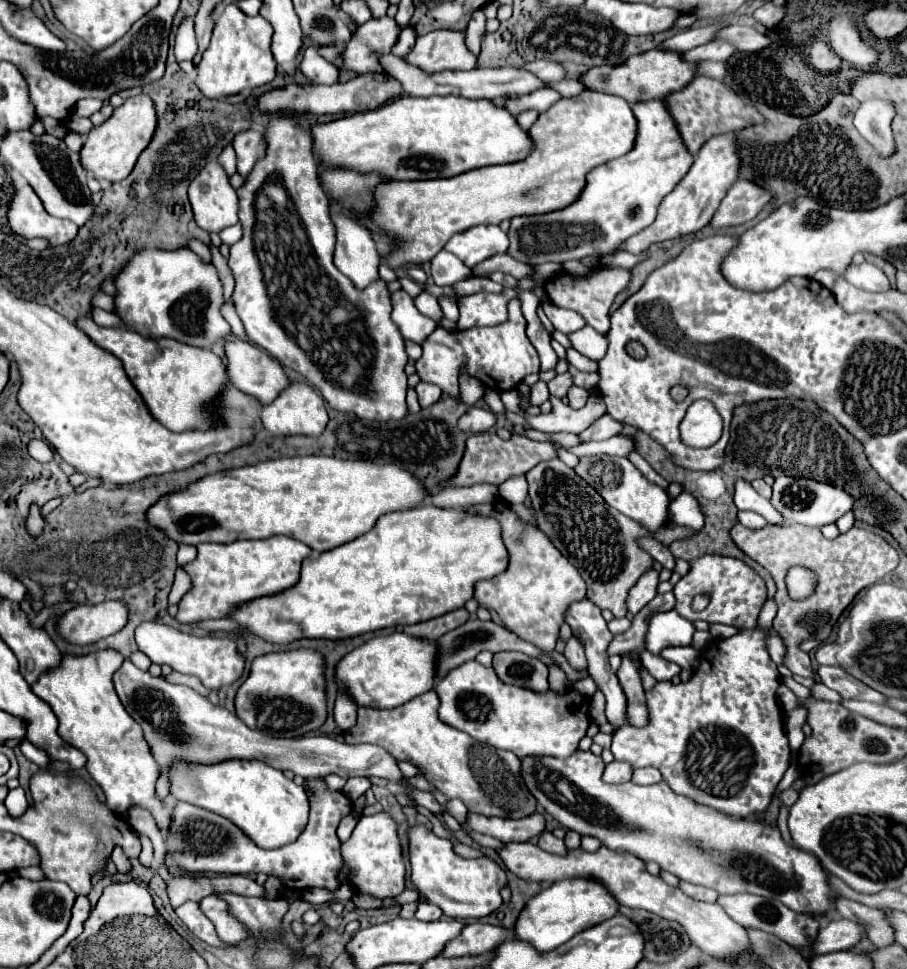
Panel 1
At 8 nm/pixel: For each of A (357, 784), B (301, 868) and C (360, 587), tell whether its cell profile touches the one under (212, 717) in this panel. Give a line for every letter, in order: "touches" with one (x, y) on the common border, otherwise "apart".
A: touches (358, 776)
B: touches (314, 777)
C: apart

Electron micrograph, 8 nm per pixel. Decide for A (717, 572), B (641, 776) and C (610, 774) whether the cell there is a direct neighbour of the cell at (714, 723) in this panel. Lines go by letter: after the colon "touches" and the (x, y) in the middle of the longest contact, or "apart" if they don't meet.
A: touches (747, 628)
B: touches (651, 766)
C: touches (625, 762)

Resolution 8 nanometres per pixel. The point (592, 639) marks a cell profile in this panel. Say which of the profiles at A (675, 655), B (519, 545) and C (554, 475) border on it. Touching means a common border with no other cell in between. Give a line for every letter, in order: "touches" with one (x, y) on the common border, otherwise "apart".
A: apart
B: touches (569, 605)
C: touches (593, 602)

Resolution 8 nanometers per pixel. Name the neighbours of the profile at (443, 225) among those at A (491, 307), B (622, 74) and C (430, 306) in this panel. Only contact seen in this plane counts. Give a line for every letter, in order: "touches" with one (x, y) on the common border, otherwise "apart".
A: apart
B: touches (610, 94)
C: apart

